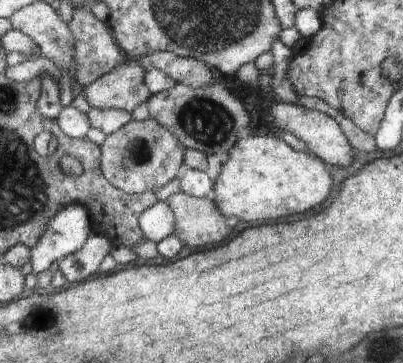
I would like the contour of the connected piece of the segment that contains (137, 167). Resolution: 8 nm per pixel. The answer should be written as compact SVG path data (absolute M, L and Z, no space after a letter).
M150 118L141 122L131 121L115 134L107 136L101 150L101 168L108 181L125 193L142 194L156 192L170 180L180 176L180 166L184 162L184 152L187 149L176 136L172 136L172 132Z

